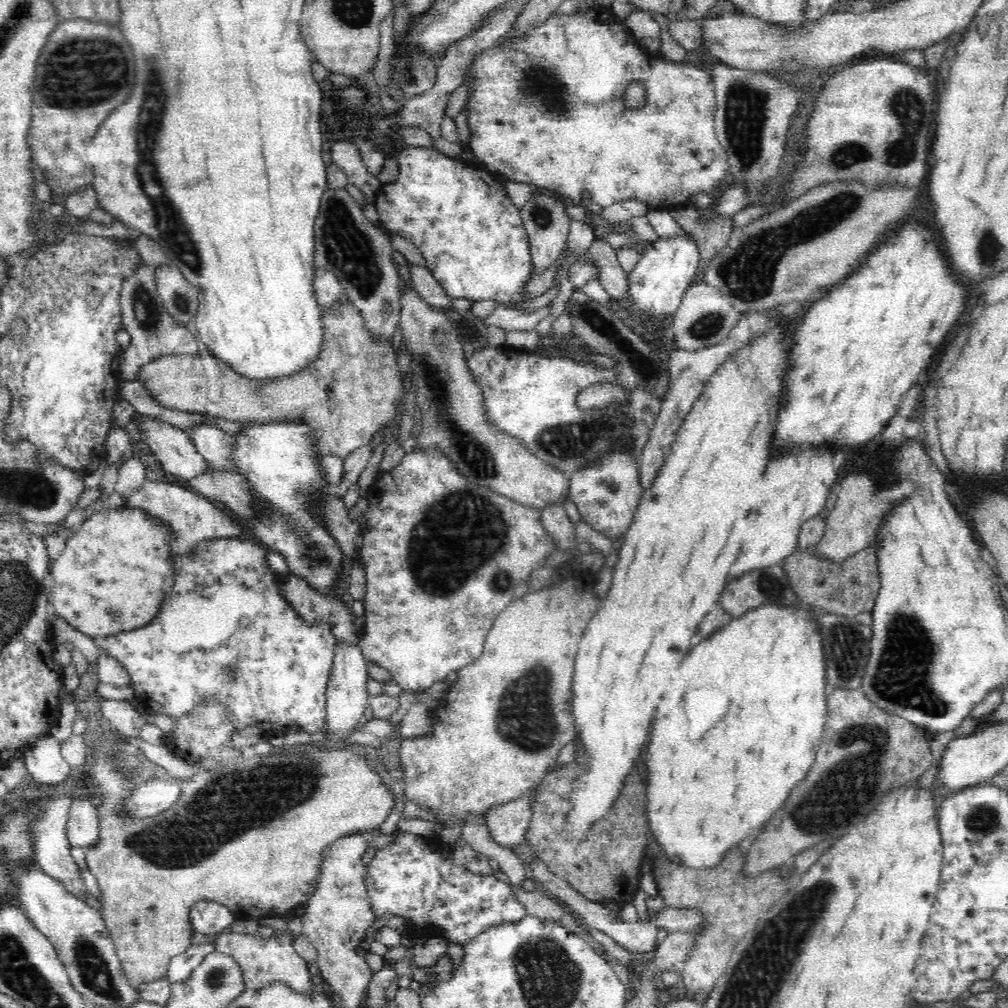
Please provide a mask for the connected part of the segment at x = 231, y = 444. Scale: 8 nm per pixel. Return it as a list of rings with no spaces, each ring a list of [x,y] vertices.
[[[200,423],[186,428],[185,432],[190,437],[188,441],[192,443],[196,452],[206,459],[213,470],[242,476],[232,455],[236,452],[237,436],[224,432],[216,426]]]

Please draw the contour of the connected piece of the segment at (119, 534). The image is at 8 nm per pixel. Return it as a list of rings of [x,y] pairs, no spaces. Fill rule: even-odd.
[[[121,506],[104,507],[76,527],[72,538],[65,542],[65,549],[50,564],[52,576],[52,615],[65,620],[73,629],[86,636],[108,636],[126,632],[148,624],[156,615],[163,596],[171,589],[172,578],[167,546],[166,527],[150,519],[145,512]]]

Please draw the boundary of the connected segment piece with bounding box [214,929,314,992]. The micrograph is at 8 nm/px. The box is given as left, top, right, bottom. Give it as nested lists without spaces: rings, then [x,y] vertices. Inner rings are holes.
[[[229,929],[219,932],[214,944],[216,951],[230,954],[240,962],[248,989],[257,989],[274,981],[286,981],[300,992],[308,992],[314,986],[307,964],[294,949],[294,938],[290,931],[282,932],[282,930],[276,929],[269,939],[263,939],[262,936],[254,934],[254,932],[244,934]]]

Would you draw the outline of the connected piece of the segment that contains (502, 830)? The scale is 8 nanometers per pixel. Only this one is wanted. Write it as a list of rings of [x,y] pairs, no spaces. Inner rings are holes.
[[[534,795],[524,796],[512,802],[498,804],[484,812],[484,819],[492,839],[503,848],[520,846],[530,822],[530,802]]]

